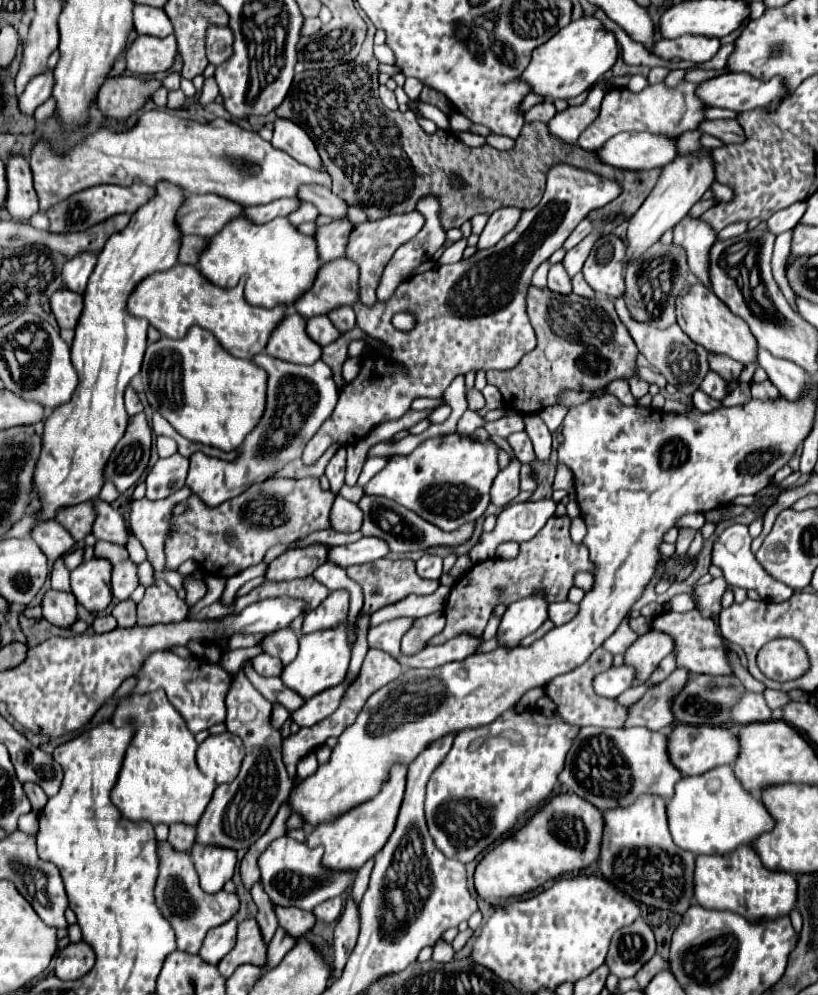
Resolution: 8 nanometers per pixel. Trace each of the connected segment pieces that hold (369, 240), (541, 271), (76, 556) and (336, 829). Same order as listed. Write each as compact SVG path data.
M411 211L403 215L389 215L377 221L363 221L353 227L345 257L349 257L351 261L359 265L359 301L361 303L373 305L377 301L375 289L377 289L377 281L381 279L381 269L385 267L389 257L393 257L395 249L403 245L405 241L409 241L409 237L417 233L417 229L421 229L421 223L423 223L423 217L417 211Z
M547 261L537 267L537 271L533 273L533 279L531 279L531 283L533 283L535 287L545 287L545 285L547 285L547 271L549 271L549 267L551 267L551 265L549 265Z
M75 547L64 557L64 563L70 571L73 571L83 562L84 548Z
M395 763L389 771L387 781L381 785L381 791L373 799L357 805L355 809L341 813L333 821L323 821L321 825L313 827L307 835L307 845L309 847L317 847L317 845L325 847L323 861L329 869L359 869L359 867L363 867L385 845L385 841L393 833L395 821L399 815L399 807L401 807L401 801L405 795L405 783L407 783L407 765Z

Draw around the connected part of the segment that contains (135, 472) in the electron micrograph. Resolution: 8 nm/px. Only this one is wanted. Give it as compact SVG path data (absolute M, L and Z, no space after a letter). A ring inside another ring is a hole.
M137 413L129 419L129 429L113 449L113 457L105 469L105 479L115 483L123 493L137 485L149 465L151 455L151 429L145 421L145 413Z

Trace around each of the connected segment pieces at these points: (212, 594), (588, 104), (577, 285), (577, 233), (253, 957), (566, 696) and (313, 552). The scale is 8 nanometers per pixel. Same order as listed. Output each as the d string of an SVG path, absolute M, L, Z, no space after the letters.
M208 575L204 579L214 579L214 580L205 580L205 583L208 587L206 595L201 599L193 608L192 612L198 612L206 606L209 606L220 599L226 585L225 578L215 577Z
M597 83L597 85L593 85L593 89L589 89L589 95L581 105L567 107L565 111L559 111L549 121L551 133L561 137L563 141L575 143L579 133L585 131L597 119L601 101L603 101L605 93L609 93L611 89L615 89L613 83Z
M577 273L573 277L573 293L581 295L581 297L595 297L595 291L587 285L587 281L583 279L583 273Z
M583 219L575 229L573 229L573 233L567 237L567 241L563 243L563 249L565 251L569 251L569 249L573 249L585 235L589 235L591 233L591 229L593 229L593 225L591 225L591 221L589 219Z
M253 917L239 923L237 943L219 961L217 969L221 969L221 973L225 973L225 977L231 977L233 971L243 963L251 963L251 965L257 965L257 967L267 965L267 945L265 945L261 929L259 929L259 925Z
M607 651L607 657L593 657L593 661L587 661L585 665L577 667L577 673L549 681L549 685L545 687L545 695L557 705L557 715L565 723L579 725L579 727L597 725L597 727L615 727L615 729L621 729L625 725L627 707L619 705L613 699L605 699L605 697L597 695L593 689L593 679L597 677L597 673L607 671L611 665L613 665L613 655Z
M311 545L307 549L289 549L269 563L267 581L291 581L309 577L319 565L325 563L325 545Z

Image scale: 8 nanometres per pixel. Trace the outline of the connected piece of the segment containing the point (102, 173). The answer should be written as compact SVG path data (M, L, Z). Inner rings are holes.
M147 111L137 119L133 129L129 131L111 131L107 127L99 127L95 133L87 135L83 141L73 145L65 155L59 155L57 151L51 149L49 141L41 139L31 149L31 171L41 213L45 213L49 207L63 201L65 197L79 193L81 189L89 189L103 183L129 187L135 181L141 181L145 185L157 185L159 181L169 181L173 185L183 187L187 193L215 193L243 207L269 203L281 197L295 197L299 185L303 183L319 183L325 187L331 185L327 169L315 171L293 161L293 157L273 149L271 143L263 141L257 133L249 129L241 129L237 123L215 119L203 125L185 117L177 117L169 111Z

